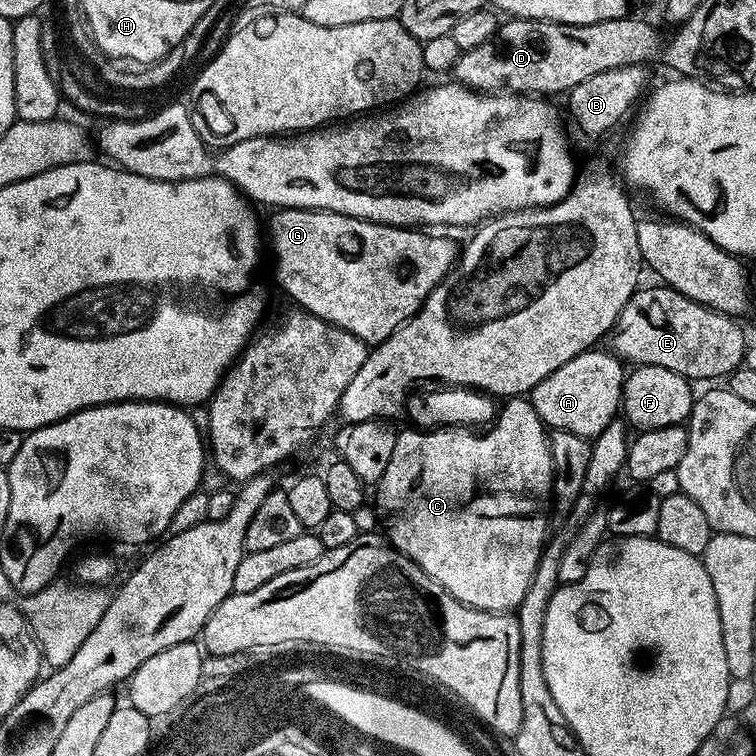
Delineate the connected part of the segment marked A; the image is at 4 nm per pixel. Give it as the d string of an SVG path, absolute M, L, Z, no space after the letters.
M585 350L554 370L530 393L538 418L549 429L595 438L622 408L626 368L611 351Z

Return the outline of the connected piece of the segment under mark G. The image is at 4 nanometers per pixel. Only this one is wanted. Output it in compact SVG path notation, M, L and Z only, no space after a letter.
M281 208L271 213L272 221L269 222L268 228L272 231L272 252L276 255L276 276L284 283L284 288L288 291L288 296L292 300L297 300L299 307L305 312L311 313L312 316L318 316L323 320L330 322L354 334L358 339L363 340L369 346L383 344L386 337L396 331L401 324L407 322L410 317L419 312L424 299L442 282L444 275L450 271L453 264L458 259L458 244L452 240L447 240L444 236L431 236L431 231L417 230L412 226L397 226L394 224L376 224L372 220L363 220L354 218L346 214L337 212L327 212L317 208Z

